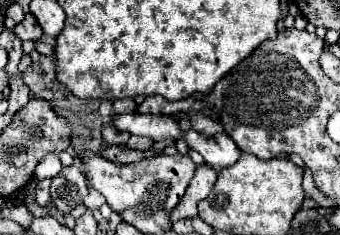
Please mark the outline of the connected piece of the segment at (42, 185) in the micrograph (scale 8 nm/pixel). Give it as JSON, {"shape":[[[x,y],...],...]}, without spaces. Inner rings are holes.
{"shape":[[[39,180],[37,182],[37,186],[35,186],[35,202],[39,204],[39,206],[47,206],[49,204],[49,180]]]}

